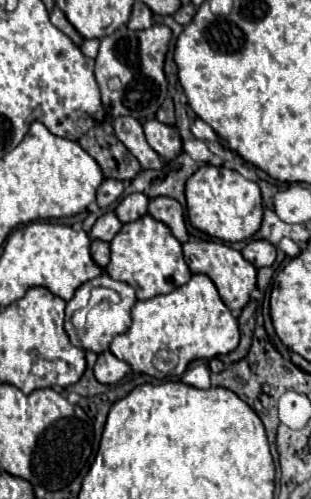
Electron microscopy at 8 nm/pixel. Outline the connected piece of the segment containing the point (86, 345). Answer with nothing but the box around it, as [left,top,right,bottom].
[65,272,137,354]

